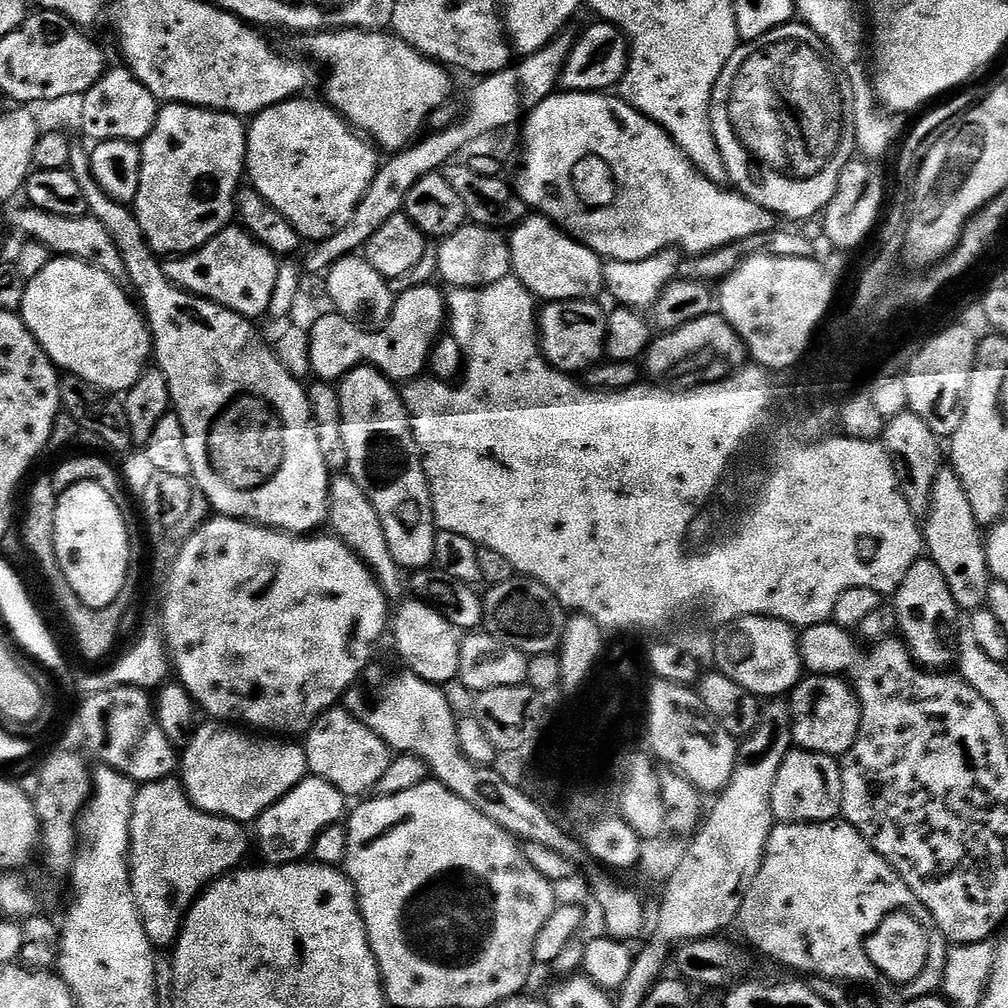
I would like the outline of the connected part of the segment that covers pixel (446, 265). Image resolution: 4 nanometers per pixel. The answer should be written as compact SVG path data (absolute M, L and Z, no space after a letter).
M466 222L454 234L443 237L439 244L436 268L452 288L483 288L513 275L512 245L503 231Z

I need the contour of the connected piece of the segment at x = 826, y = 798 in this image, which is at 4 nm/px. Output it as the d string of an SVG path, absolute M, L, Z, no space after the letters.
M793 750L774 778L772 815L781 824L827 824L842 812L842 764L835 756Z

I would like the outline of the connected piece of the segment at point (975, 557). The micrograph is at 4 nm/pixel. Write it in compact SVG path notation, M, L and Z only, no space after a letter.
M945 466L940 470L932 488L932 503L926 523L928 528L926 524L922 540L927 555L936 563L938 570L942 570L946 586L950 586L950 594L954 594L954 602L961 613L981 611L988 603L990 586L994 583L992 572L988 569L986 540L980 523L974 518L974 510L970 510L970 498L966 498L966 490L951 467Z

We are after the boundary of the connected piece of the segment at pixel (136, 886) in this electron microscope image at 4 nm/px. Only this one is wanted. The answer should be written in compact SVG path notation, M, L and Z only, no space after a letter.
M179 779L155 780L137 787L130 820L128 879L140 921L153 949L171 949L184 927L188 911L200 899L205 889L245 863L243 860L248 852L248 836L244 833L244 828L243 823L228 820L225 816L212 816L197 808Z

